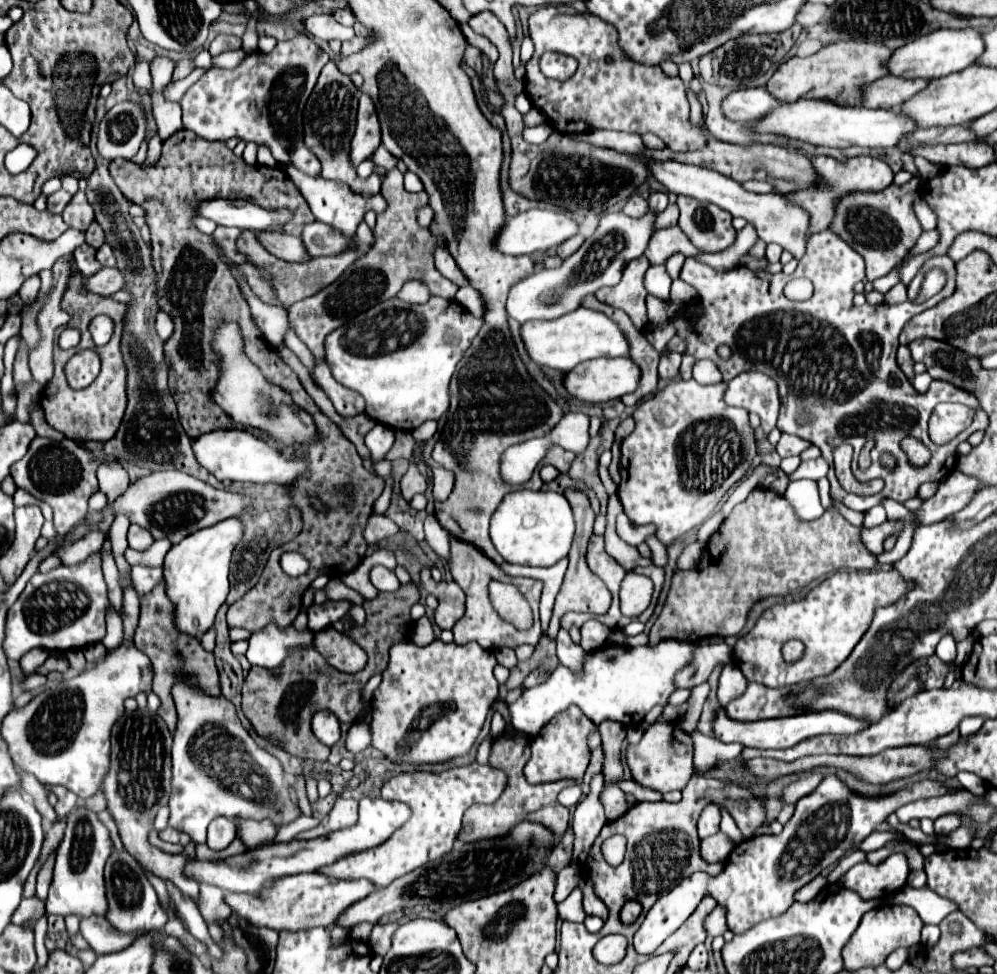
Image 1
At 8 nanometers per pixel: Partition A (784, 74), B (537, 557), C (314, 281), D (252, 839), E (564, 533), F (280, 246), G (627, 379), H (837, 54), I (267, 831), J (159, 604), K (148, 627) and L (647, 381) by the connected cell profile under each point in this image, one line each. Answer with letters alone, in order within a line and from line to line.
A H
B E
C
D I
F
G
J K
L

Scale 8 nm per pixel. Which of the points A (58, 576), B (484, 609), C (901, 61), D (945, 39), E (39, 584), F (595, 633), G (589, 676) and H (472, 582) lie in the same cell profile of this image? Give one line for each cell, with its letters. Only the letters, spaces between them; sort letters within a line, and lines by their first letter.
A E
B H
C D
F
G

